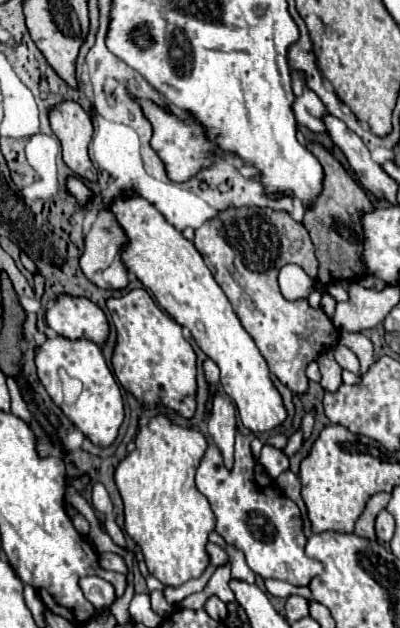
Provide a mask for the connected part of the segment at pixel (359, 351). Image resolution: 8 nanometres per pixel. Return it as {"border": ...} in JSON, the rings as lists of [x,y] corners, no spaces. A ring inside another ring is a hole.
{"border":[[[342,333],[340,343],[346,345],[358,359],[360,359],[360,371],[366,373],[368,367],[374,363],[372,359],[372,341],[362,333]]]}

